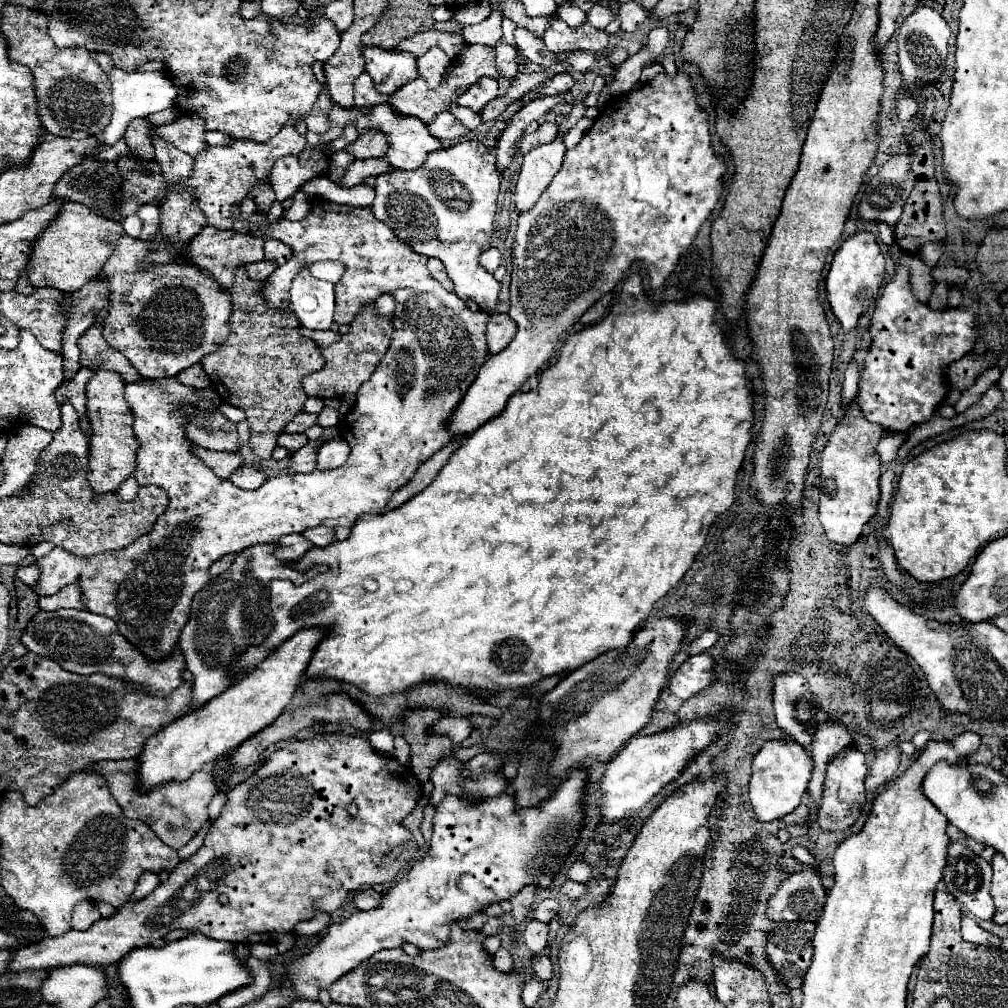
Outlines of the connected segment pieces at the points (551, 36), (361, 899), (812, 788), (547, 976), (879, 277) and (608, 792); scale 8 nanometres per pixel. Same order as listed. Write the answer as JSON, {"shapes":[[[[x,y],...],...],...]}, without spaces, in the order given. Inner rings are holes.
{"shapes":[[[[557,18],[549,22],[543,40],[549,50],[555,50],[555,54],[563,54],[573,50],[603,50],[609,36],[607,32],[593,28],[589,22],[585,22],[577,30],[569,30],[569,26]]],[[[365,888],[355,896],[353,902],[359,910],[375,910],[381,906],[381,898],[383,898],[383,894],[375,892],[373,888]]],[[[827,718],[819,724],[815,738],[813,738],[813,744],[811,744],[813,776],[811,776],[811,782],[809,782],[809,792],[811,792],[815,802],[819,802],[821,792],[823,792],[821,786],[823,786],[827,764],[843,746],[849,746],[849,744],[853,744],[853,738],[851,738],[851,732],[843,724],[835,722],[831,718]]],[[[535,956],[533,958],[533,972],[543,980],[549,982],[553,978],[553,966],[547,956]]],[[[869,232],[851,236],[835,252],[831,270],[825,280],[825,288],[827,288],[829,306],[845,332],[851,332],[853,328],[857,328],[861,314],[875,306],[879,298],[879,290],[883,286],[883,276],[885,276],[885,258],[879,252],[875,236]]],[[[715,720],[691,722],[689,726],[675,726],[651,736],[633,736],[621,750],[607,762],[607,770],[599,782],[601,804],[599,818],[605,824],[619,822],[633,816],[643,808],[667,782],[675,780],[687,760],[707,748],[719,734],[723,726]]]]}

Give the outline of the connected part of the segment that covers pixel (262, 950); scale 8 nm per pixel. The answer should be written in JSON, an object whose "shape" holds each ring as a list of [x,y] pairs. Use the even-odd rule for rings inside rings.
{"shape":[[[257,943],[251,945],[250,953],[258,959],[268,961],[277,956],[278,951],[275,944]]]}

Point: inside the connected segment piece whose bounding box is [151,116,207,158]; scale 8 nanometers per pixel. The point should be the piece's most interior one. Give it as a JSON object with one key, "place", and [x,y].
{"place":[187,133]}

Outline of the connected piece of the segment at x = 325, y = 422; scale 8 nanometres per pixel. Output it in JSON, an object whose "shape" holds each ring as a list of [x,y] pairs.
{"shape":[[[323,408],[321,414],[319,414],[319,420],[317,424],[321,424],[323,428],[331,428],[331,426],[337,426],[339,424],[339,408]]]}

